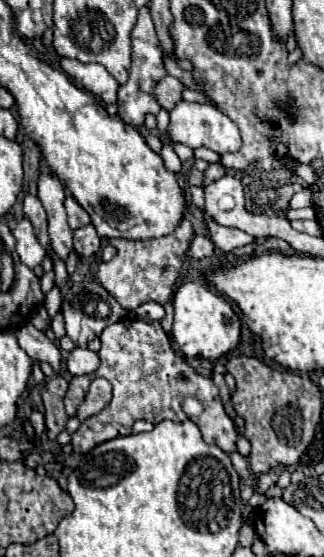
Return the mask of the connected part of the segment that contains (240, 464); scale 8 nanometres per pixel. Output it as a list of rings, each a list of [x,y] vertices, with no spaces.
[[[234,451],[234,453],[230,455],[230,459],[232,459],[232,463],[234,463],[234,469],[236,469],[238,475],[242,477],[242,481],[248,479],[248,477],[250,477],[250,471],[248,471],[248,461],[246,461],[246,457],[242,457],[238,451]]]

